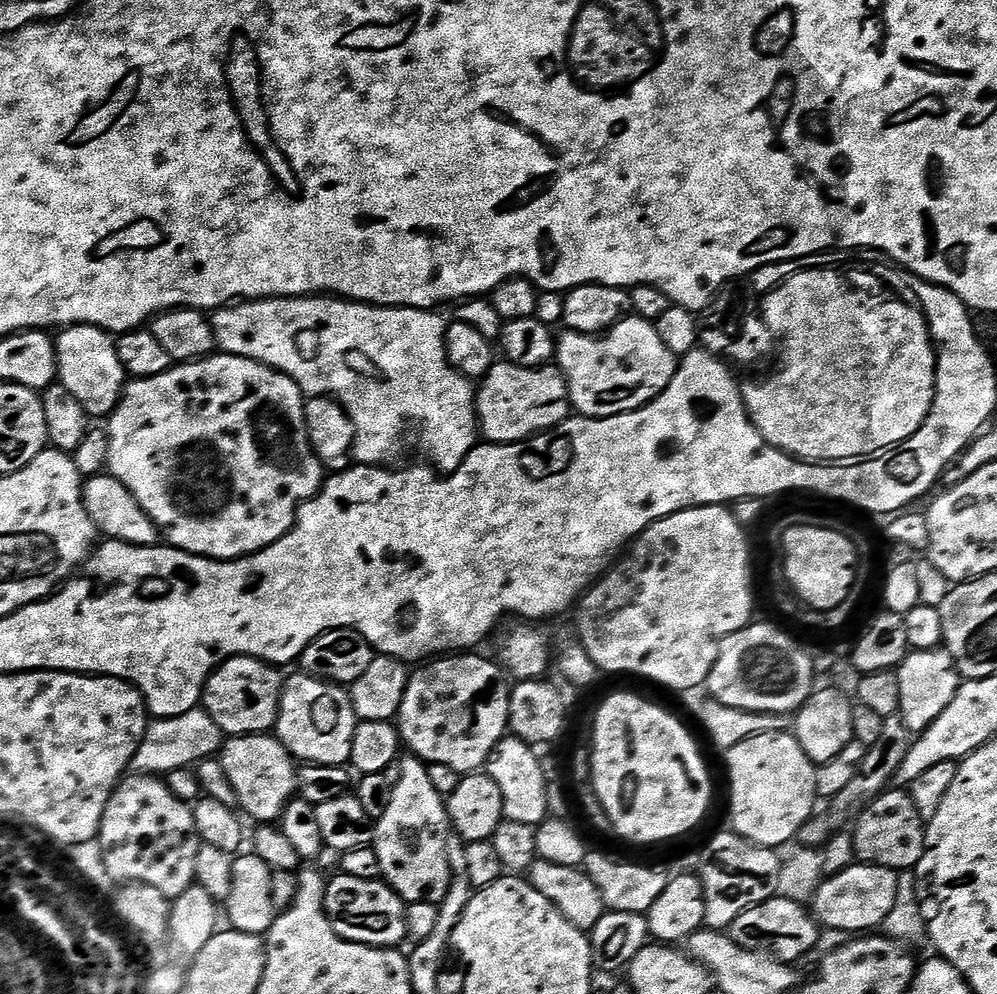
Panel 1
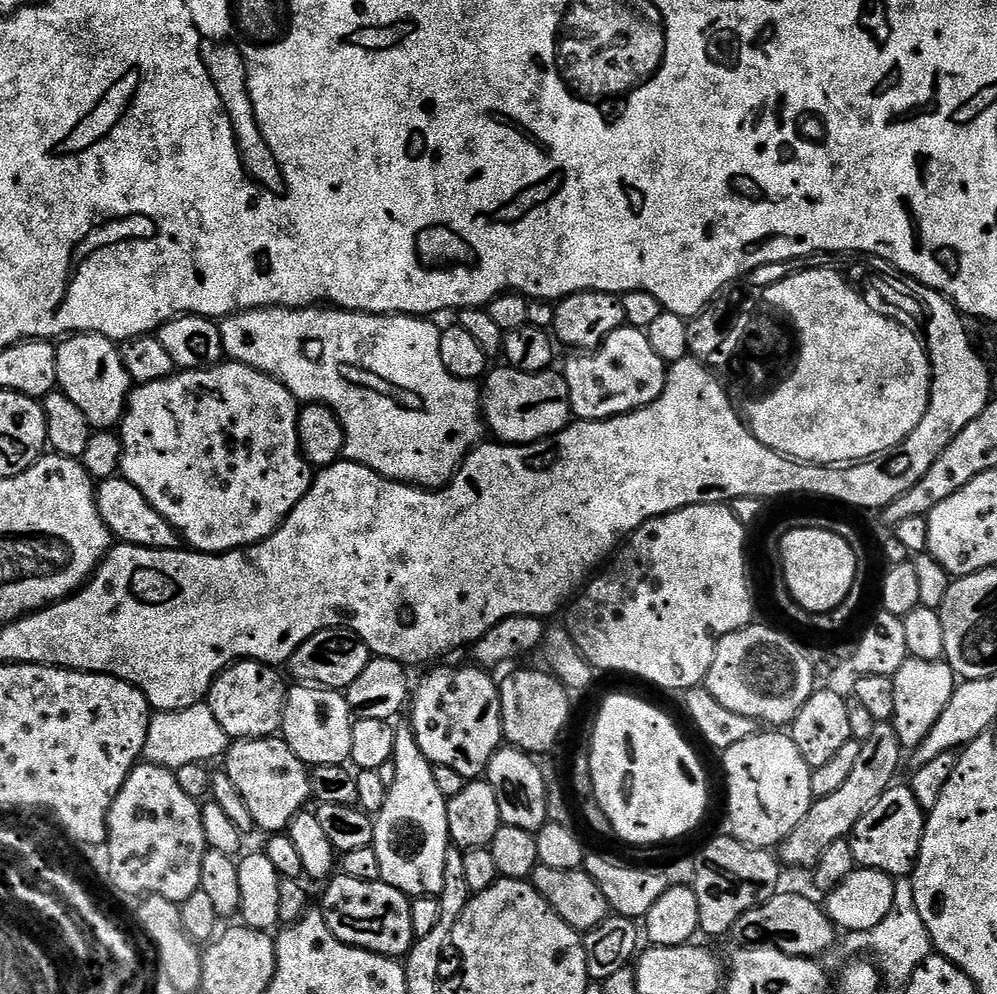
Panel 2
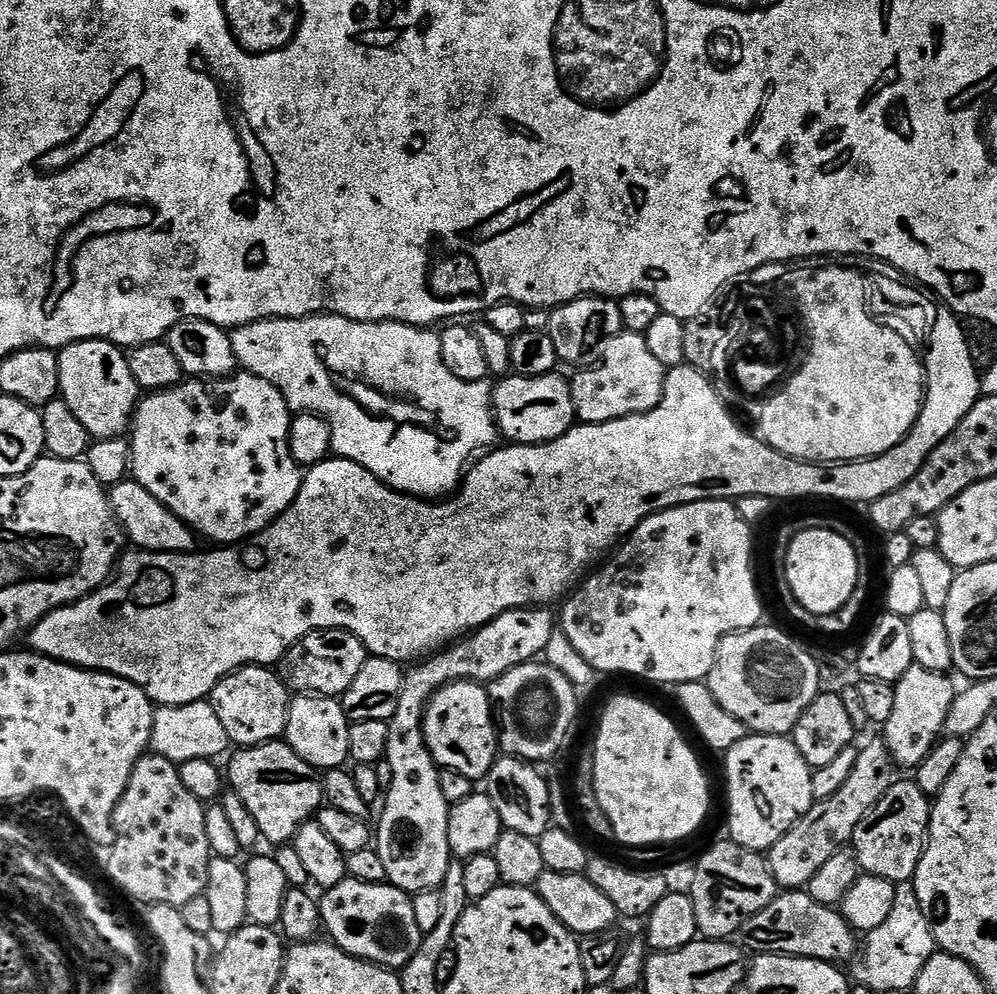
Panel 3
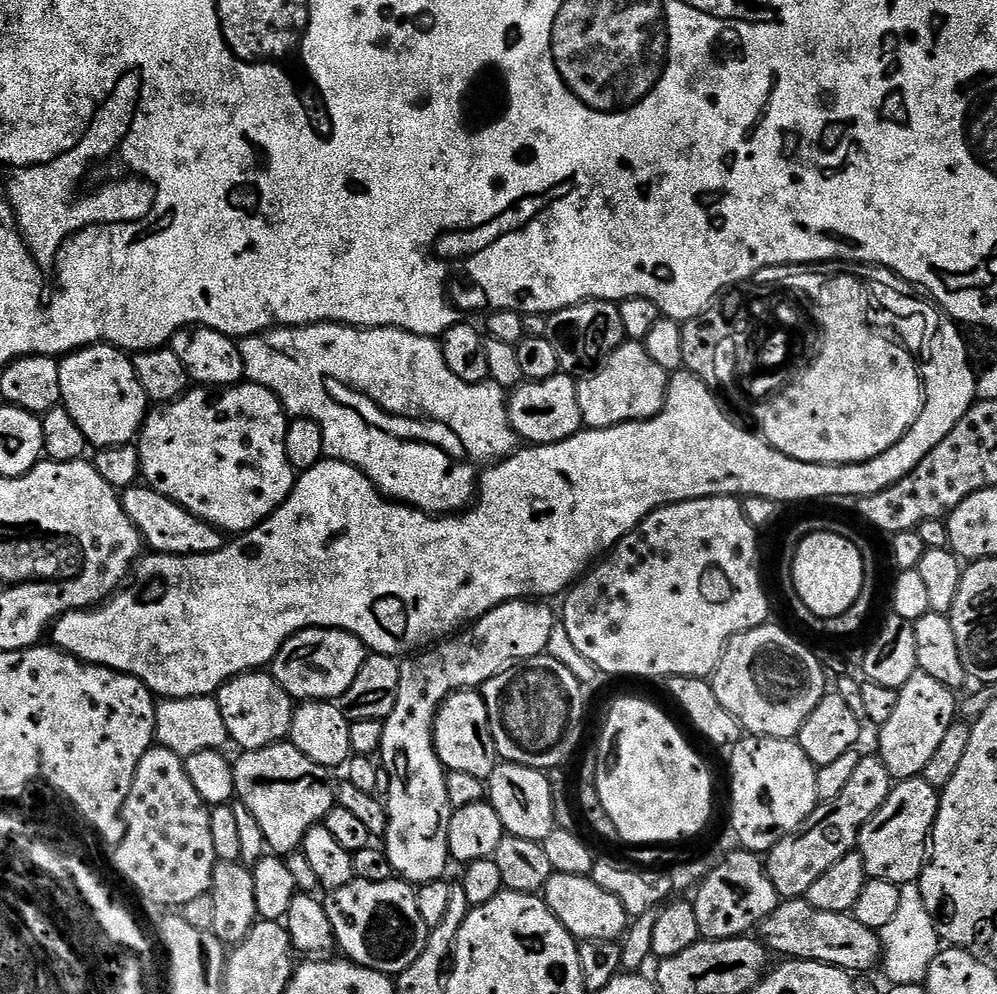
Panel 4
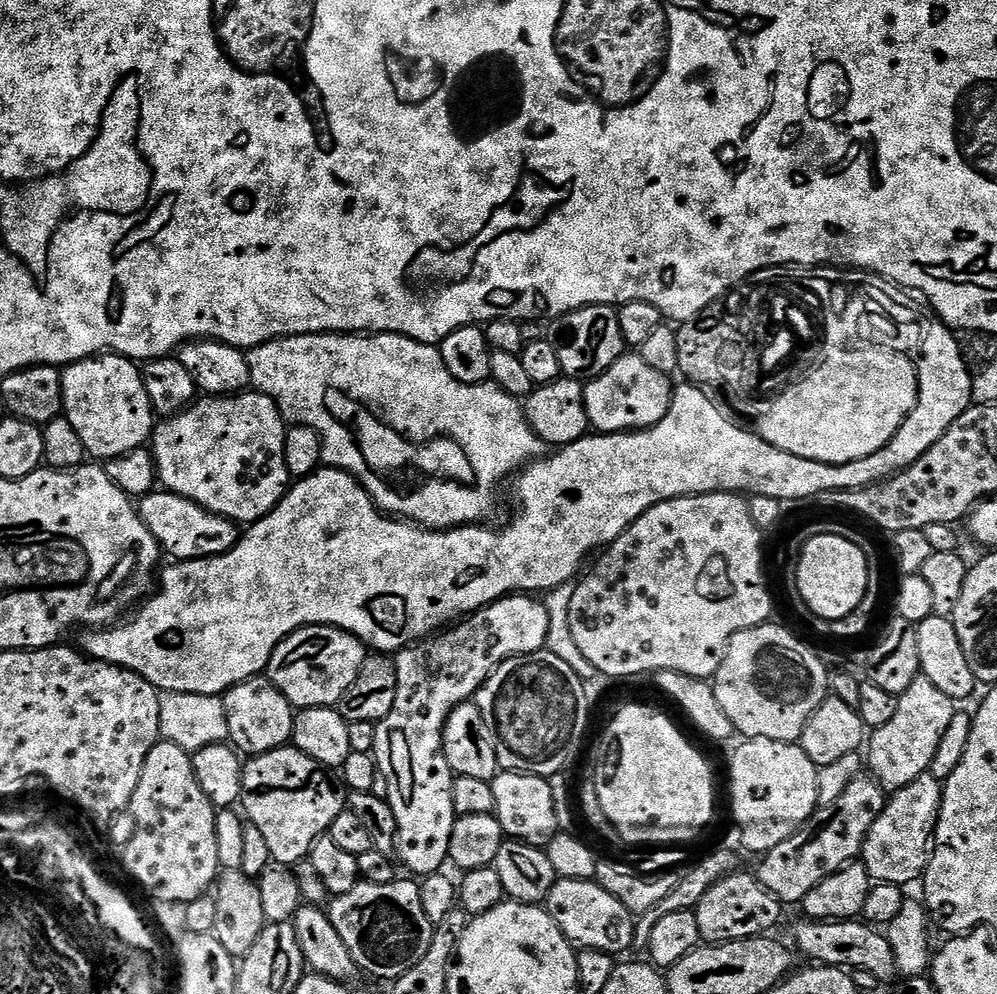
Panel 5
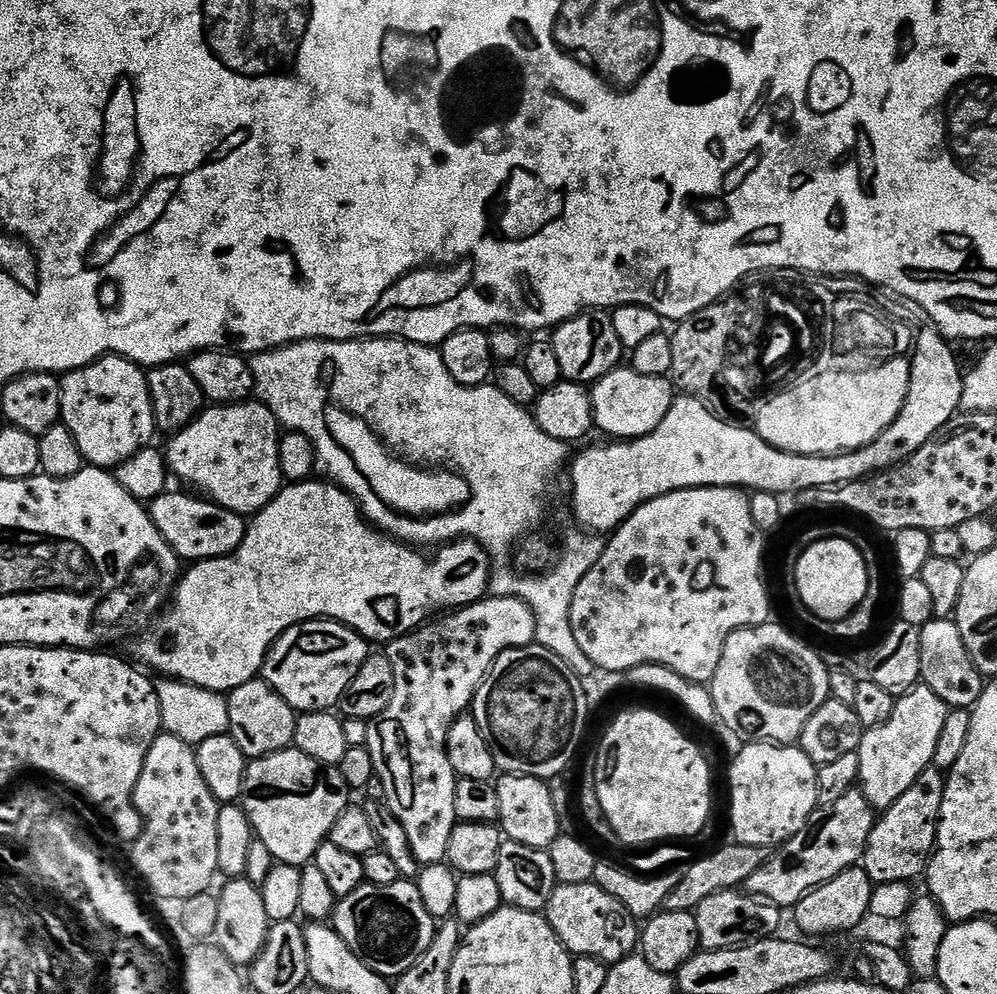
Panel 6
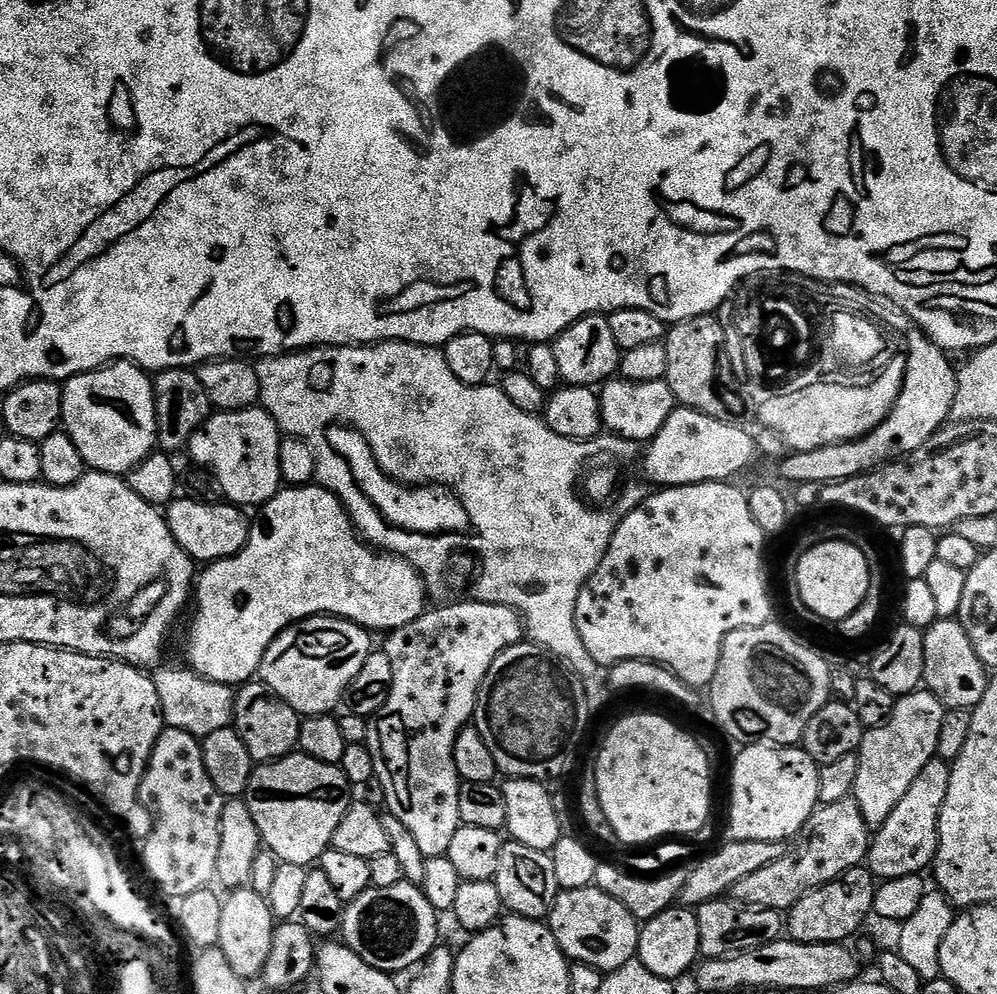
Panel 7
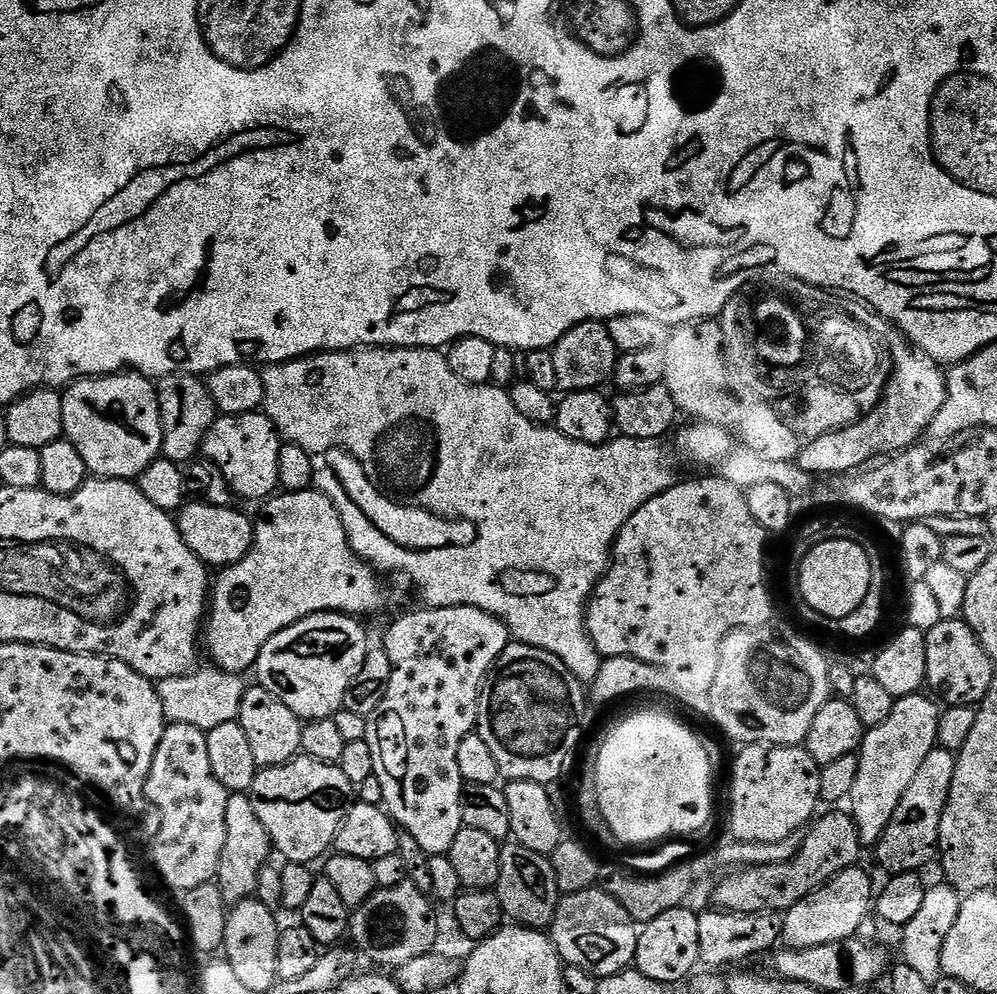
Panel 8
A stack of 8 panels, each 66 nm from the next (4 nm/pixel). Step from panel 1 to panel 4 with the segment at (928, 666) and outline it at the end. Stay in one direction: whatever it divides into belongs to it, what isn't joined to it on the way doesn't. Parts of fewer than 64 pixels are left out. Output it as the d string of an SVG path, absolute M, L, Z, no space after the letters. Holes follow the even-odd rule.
M917 670L906 682L906 686L898 689L898 707L884 724L879 725L880 749L878 755L886 766L893 781L909 780L921 775L926 770L930 758L938 750L942 738L950 725L958 720L957 693L953 689L942 686L930 674Z

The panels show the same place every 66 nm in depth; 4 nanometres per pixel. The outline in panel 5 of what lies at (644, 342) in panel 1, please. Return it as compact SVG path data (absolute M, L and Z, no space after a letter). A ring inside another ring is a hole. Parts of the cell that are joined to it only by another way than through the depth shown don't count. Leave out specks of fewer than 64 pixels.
M625 354L610 366L597 380L590 380L584 384L584 405L588 415L589 425L597 433L607 434L609 432L635 432L642 428L652 428L670 410L674 384L671 384L669 373L654 370L654 366L649 366L638 354Z

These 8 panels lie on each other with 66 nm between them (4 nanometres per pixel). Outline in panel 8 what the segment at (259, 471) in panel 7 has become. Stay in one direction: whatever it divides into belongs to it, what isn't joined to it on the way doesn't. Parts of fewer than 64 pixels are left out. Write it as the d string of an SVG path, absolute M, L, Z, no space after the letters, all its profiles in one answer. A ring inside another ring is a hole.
M263 411L237 416L220 416L206 434L203 455L222 470L229 488L237 497L264 502L277 491L280 483L282 437L274 422Z

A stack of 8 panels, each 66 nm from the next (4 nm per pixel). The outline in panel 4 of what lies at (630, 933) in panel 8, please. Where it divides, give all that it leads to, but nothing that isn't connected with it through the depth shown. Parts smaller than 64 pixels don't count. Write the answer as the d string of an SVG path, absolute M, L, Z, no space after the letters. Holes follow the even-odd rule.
M553 872L551 878L544 883L542 899L547 902L549 910L566 926L571 936L577 941L614 940L619 941L625 935L630 925L628 911L614 898L614 894L606 894L602 886L592 880L591 875L575 876Z

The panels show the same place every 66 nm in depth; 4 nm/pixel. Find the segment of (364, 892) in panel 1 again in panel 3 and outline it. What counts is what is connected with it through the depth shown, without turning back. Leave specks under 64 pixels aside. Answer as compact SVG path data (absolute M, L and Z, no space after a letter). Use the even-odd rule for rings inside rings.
M349 878L327 889L318 903L320 919L323 927L328 927L331 943L359 960L399 970L414 958L414 954L418 954L422 934L418 930L418 921L414 919L412 896L401 888L387 882L371 884Z

